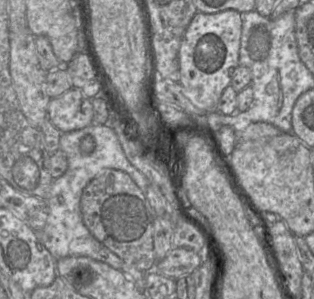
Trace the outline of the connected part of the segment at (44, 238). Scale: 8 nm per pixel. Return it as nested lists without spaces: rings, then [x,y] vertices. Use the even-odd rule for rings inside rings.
[[[92,123],[80,130],[61,133],[60,149],[67,156],[68,168],[61,177],[52,182],[46,198],[49,208],[46,224],[43,229],[34,231],[38,240],[56,260],[69,256],[85,256],[121,270],[124,264],[123,260],[100,243],[83,222],[80,207],[82,191],[90,181],[107,169],[116,169],[127,173],[145,196],[148,180],[129,162],[117,134],[106,125]],[[86,136],[91,136],[95,140],[95,149],[90,154],[85,154],[80,150],[80,142]]]

